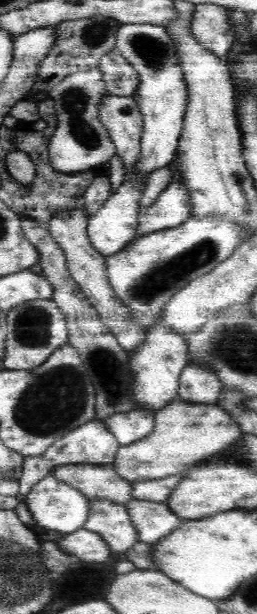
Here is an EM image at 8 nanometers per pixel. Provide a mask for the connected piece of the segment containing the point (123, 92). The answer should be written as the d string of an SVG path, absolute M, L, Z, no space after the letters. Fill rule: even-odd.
M114 48L106 52L98 68L102 73L107 92L120 97L136 94L140 86L140 77L118 49Z

